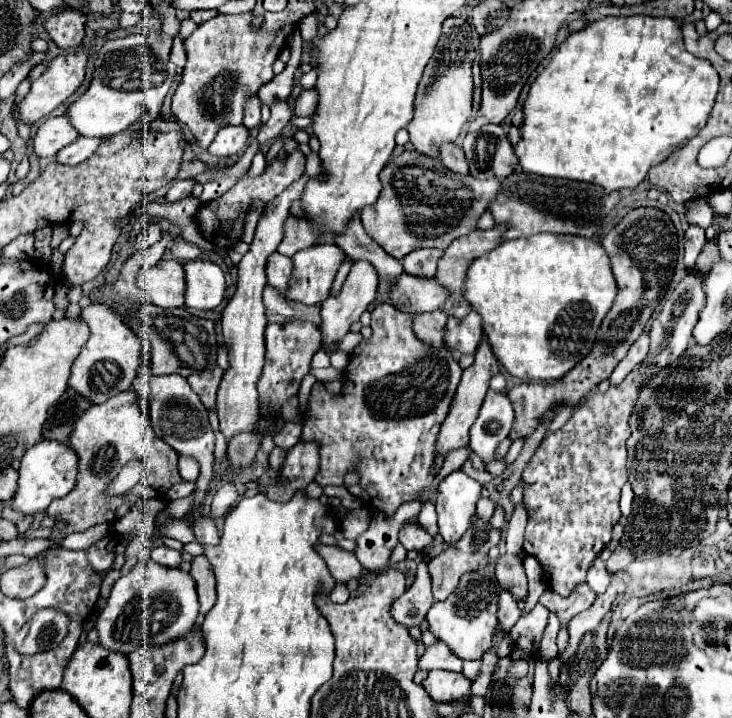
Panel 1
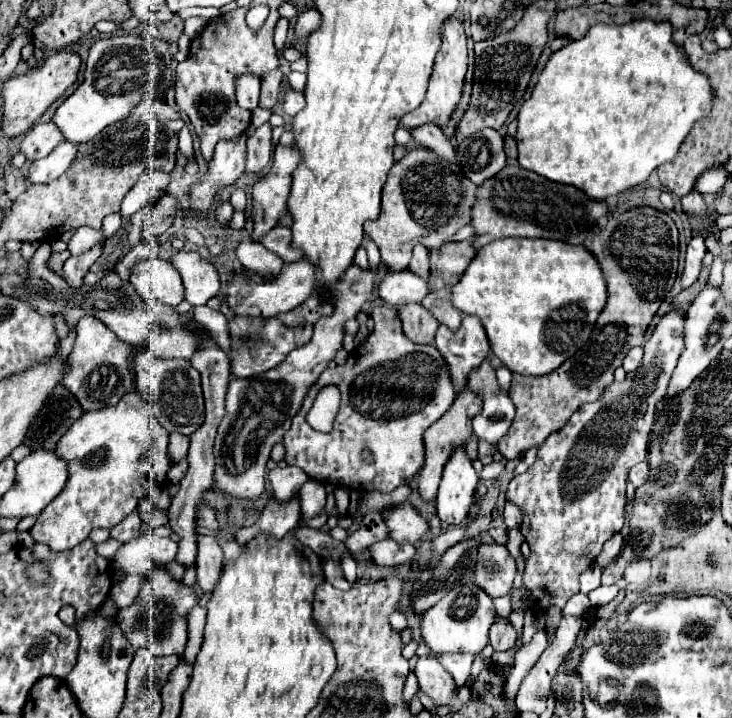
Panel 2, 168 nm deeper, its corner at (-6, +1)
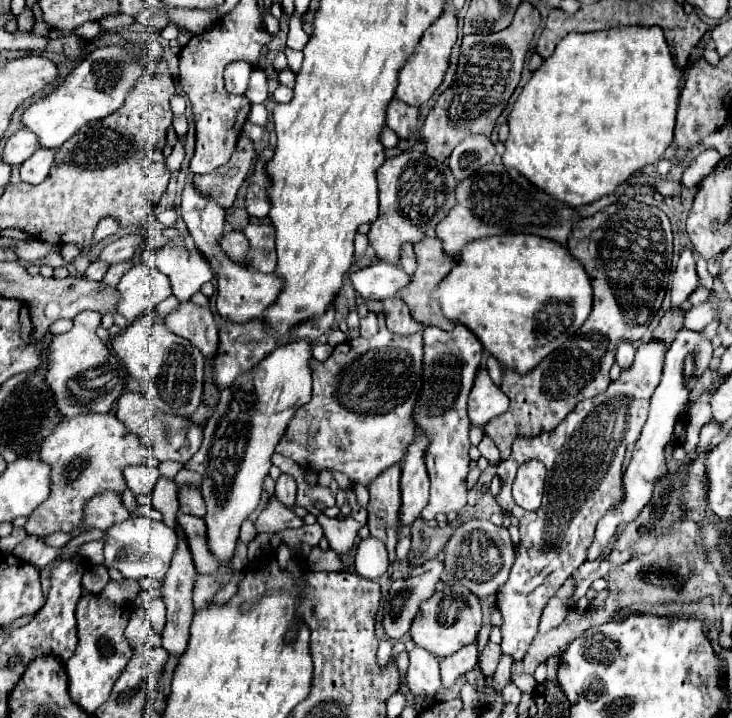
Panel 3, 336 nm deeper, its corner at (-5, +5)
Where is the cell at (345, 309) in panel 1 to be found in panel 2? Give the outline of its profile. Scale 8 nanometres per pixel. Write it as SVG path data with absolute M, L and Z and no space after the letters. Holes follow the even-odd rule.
M365 242L365 250L369 254L369 268L363 270L359 266L349 266L347 272L339 278L339 282L329 288L335 310L333 314L323 316L315 324L315 334L309 344L289 352L289 356L283 360L283 364L279 364L279 368L263 372L263 376L231 378L227 390L227 416L223 418L215 438L215 484L223 492L237 498L257 498L263 492L265 466L271 448L279 440L283 440L287 428L291 428L293 416L303 404L309 386L319 378L319 374L341 350L345 336L343 324L351 318L357 318L363 304L373 296L381 256L373 242Z

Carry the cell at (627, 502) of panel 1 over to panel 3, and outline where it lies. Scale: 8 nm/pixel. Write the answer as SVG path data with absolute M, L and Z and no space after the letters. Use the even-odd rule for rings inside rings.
M690 330L678 332L674 344L666 352L664 374L662 374L662 380L660 380L656 392L652 394L648 420L640 432L640 438L632 450L632 458L630 458L630 462L624 470L624 476L622 476L622 500L614 508L610 508L598 522L594 542L588 548L588 560L596 560L602 554L604 546L614 538L616 527L622 522L632 522L638 518L640 510L650 502L656 482L667 474L664 450L674 434L676 418L680 414L684 414L688 408L688 394L690 394L692 386L698 382L702 372L708 368L710 358L712 358L712 344L700 332L690 332Z

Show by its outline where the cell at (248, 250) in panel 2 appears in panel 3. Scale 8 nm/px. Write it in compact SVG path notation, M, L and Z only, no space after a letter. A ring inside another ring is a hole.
M228 232L220 236L220 248L224 250L226 256L230 256L232 262L242 260L242 256L246 256L246 238L242 236L242 232Z

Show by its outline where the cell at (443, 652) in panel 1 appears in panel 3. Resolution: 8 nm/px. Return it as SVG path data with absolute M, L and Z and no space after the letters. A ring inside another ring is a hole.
M476 644L462 646L456 654L440 660L440 676L444 686L452 686L460 676L464 676L468 670L472 670L478 662L478 650Z

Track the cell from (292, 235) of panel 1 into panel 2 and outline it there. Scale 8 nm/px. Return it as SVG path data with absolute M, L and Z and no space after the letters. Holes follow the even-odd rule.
M277 226L273 228L273 232L269 232L261 244L269 250L273 250L275 254L279 254L283 258L283 262L297 262L303 258L303 252L299 248L293 248L291 246L291 228L283 228L283 226Z

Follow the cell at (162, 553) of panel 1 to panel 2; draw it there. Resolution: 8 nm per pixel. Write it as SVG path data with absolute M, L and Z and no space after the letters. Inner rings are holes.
M145 532L139 540L123 544L123 548L111 560L111 566L121 568L125 574L147 576L155 564L173 562L177 550L179 546L171 538L161 538L155 532Z

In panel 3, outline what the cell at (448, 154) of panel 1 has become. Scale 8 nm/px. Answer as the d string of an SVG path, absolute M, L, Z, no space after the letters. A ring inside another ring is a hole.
M392 98L386 108L386 126L392 128L398 138L406 138L410 130L416 128L418 122L418 110L398 98Z

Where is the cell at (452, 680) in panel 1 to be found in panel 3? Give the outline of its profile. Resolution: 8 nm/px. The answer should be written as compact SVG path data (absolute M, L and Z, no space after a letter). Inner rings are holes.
M414 648L408 652L410 664L408 672L404 676L408 690L422 700L434 700L436 692L440 688L440 668L438 668L438 658L430 656L430 652L422 648Z

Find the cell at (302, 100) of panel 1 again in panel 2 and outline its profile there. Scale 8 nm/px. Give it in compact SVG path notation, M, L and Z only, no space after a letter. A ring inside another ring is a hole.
M289 90L289 92L283 96L281 106L283 106L285 114L289 114L289 116L293 118L293 116L297 116L297 114L305 108L305 98L303 98L303 94L299 94L299 92L295 92L295 90Z

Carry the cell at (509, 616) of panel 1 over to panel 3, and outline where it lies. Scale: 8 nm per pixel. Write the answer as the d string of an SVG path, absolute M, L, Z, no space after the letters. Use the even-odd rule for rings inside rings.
M486 644L484 650L482 650L482 654L480 654L480 658L478 658L478 666L480 666L484 678L492 678L494 676L498 660L500 660L498 644Z

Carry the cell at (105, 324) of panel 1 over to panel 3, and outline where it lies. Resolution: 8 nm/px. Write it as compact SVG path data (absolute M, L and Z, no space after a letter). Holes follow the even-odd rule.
M84 310L72 320L72 328L64 334L54 334L48 352L48 372L46 384L54 394L56 410L64 418L80 414L106 414L114 408L116 400L122 396L128 372L120 360L110 352L106 344L96 336L102 314L94 310Z

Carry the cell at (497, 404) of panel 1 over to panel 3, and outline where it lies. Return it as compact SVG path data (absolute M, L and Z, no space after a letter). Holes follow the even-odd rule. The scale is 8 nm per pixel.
M478 370L470 398L468 398L468 416L474 426L488 424L494 416L500 416L508 408L506 394L490 380L486 370Z

